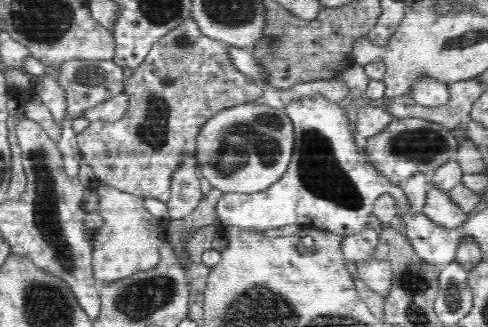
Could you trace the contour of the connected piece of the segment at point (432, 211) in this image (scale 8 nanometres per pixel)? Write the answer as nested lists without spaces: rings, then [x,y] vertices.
[[[430,185],[422,210],[436,225],[442,225],[444,229],[456,229],[469,217],[448,197],[447,191],[442,191],[435,185]]]

